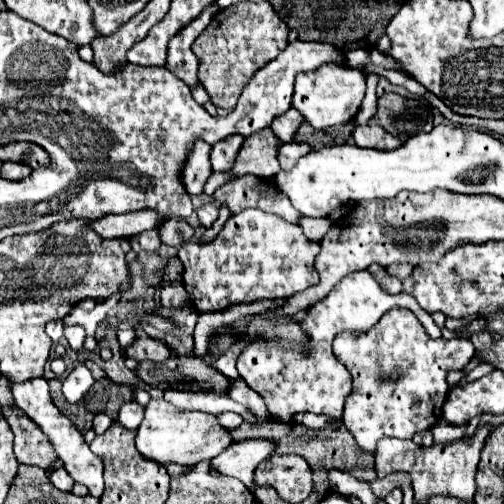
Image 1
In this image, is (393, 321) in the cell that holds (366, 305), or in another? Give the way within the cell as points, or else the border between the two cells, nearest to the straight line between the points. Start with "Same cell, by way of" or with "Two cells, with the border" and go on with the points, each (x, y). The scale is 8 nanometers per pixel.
Two cells, with the border (339, 334), (344, 330), (370, 330), (392, 308), (407, 308), (407, 310), (410, 310), (417, 316), (429, 338)

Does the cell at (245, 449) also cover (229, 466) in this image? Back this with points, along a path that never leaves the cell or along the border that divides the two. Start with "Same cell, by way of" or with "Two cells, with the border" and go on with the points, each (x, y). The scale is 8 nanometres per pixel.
Same cell, by way of (239, 458)

